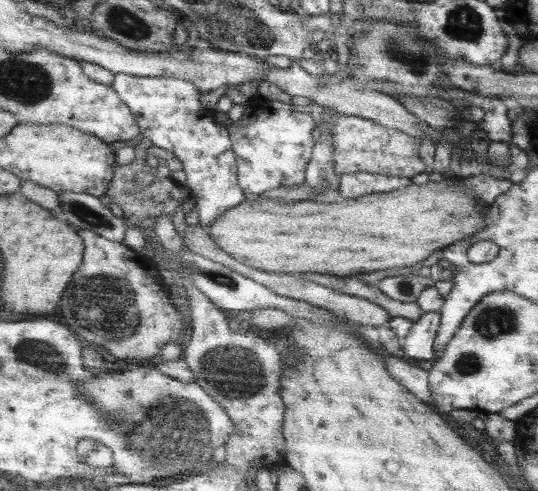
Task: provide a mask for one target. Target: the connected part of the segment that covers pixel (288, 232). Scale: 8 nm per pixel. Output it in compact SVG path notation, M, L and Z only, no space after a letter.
M443 176L440 181L428 181L421 185L410 183L390 193L366 195L334 205L312 201L274 202L260 197L254 202L244 201L224 212L210 225L210 235L218 246L238 261L270 273L316 272L348 278L382 269L411 267L424 261L431 253L482 232L483 210L464 189L460 189L460 185L462 182Z

